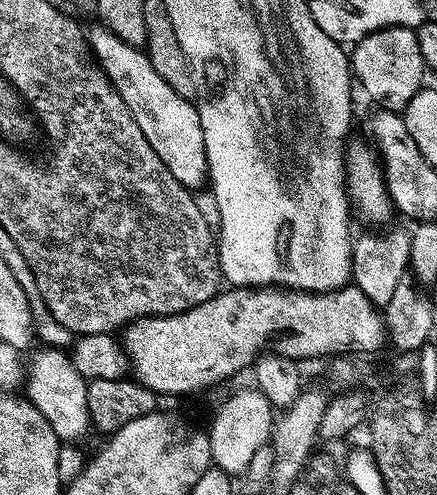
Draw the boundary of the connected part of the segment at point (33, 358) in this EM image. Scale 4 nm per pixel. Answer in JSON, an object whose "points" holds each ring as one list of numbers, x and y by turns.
{"points":[[41,345,28,354,23,393,45,415,46,421,62,442,79,441,87,429,90,430,87,381,78,373,70,356,62,348]]}

